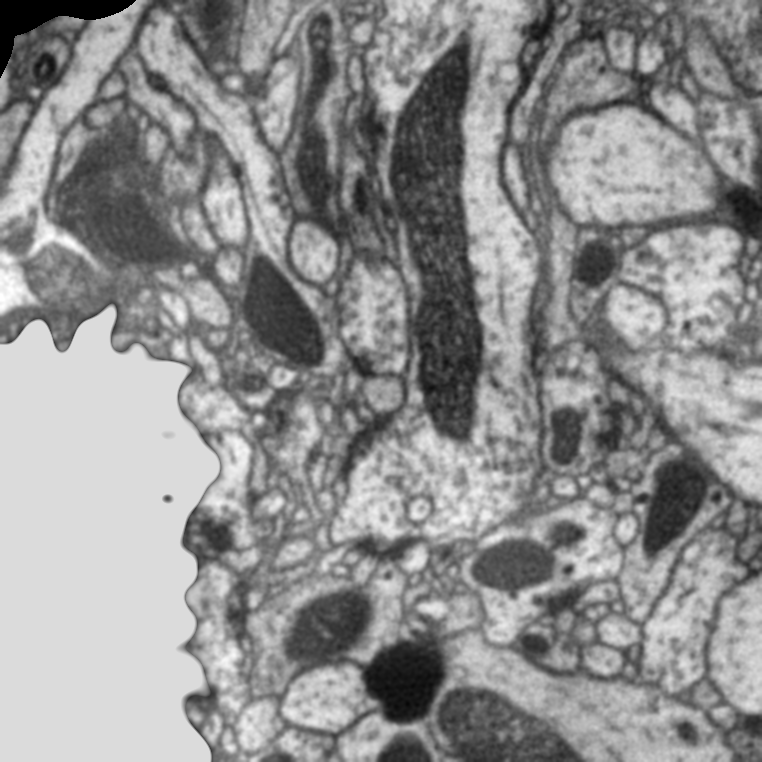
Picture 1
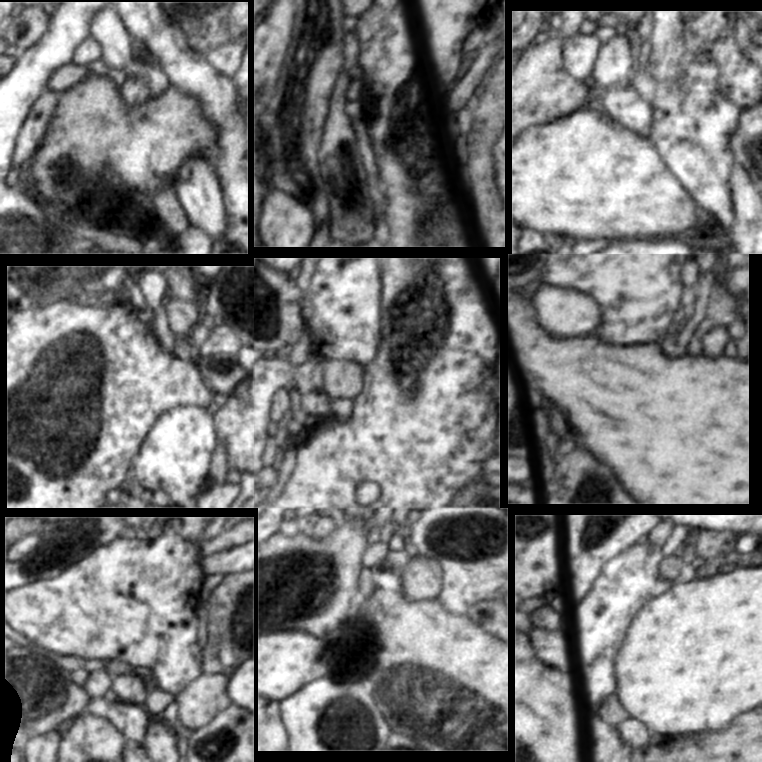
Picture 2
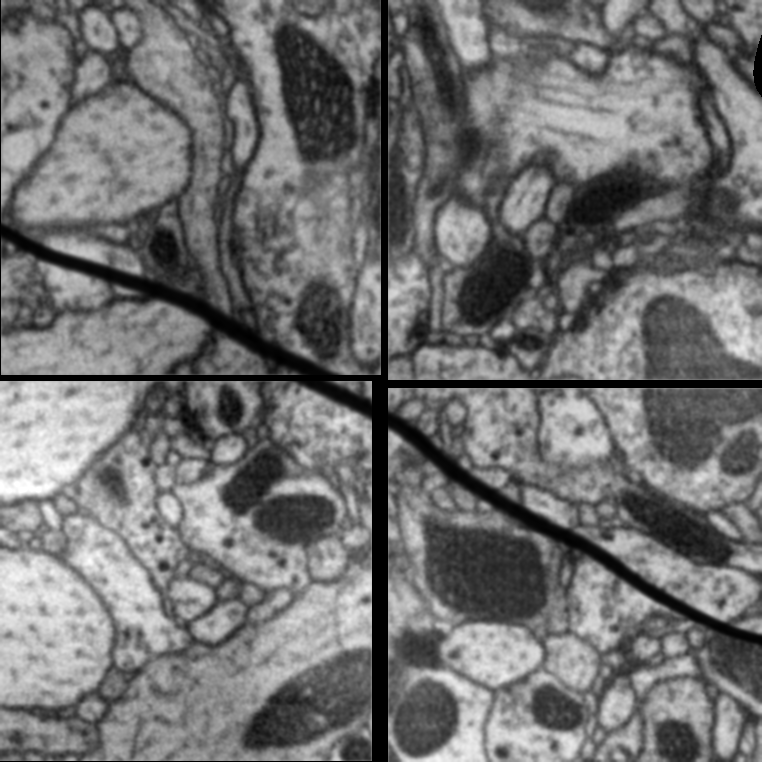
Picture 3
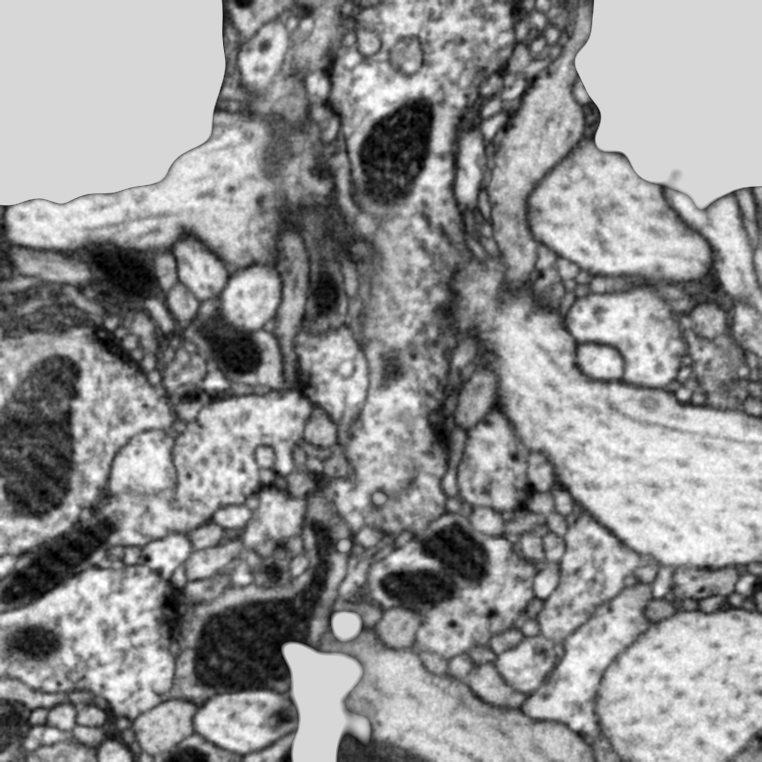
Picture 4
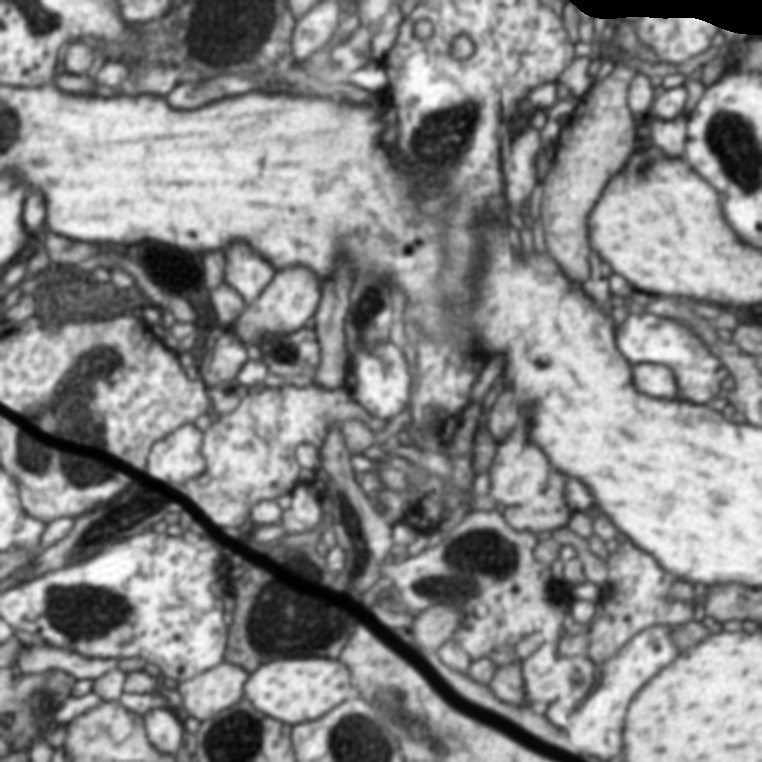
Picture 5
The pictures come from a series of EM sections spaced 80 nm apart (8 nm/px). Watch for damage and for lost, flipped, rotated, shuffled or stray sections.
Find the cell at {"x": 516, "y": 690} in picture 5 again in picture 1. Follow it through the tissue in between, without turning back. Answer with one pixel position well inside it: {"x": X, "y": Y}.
{"x": 597, "y": 662}

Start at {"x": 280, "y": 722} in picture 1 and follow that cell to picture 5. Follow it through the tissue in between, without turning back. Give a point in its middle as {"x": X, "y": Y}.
{"x": 210, "y": 693}

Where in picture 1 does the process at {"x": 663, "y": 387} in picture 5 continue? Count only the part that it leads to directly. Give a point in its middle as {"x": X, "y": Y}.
{"x": 636, "y": 317}

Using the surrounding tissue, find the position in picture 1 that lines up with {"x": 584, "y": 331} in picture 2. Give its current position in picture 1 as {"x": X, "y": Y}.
{"x": 658, "y": 334}

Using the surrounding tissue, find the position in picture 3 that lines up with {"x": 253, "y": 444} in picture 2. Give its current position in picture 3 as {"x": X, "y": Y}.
{"x": 496, "y": 434}

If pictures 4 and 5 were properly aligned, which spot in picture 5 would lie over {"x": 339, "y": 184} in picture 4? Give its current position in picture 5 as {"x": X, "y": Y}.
{"x": 387, "y": 176}

